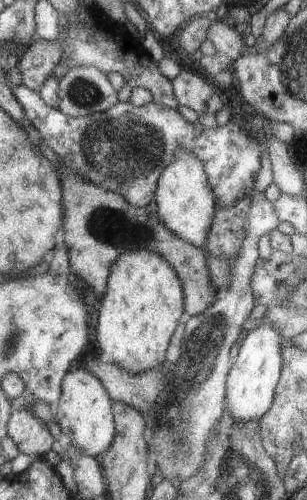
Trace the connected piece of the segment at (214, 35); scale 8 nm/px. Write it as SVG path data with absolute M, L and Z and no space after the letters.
M213 21L206 33L207 39L216 47L217 52L226 55L230 60L236 60L242 55L248 55L253 49L249 48L240 37L235 26L220 21Z

